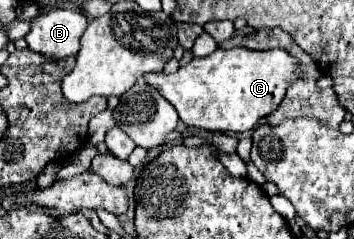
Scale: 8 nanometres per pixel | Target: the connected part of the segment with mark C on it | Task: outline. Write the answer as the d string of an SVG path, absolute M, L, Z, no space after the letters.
M246 47L216 49L208 57L194 57L176 73L146 73L144 81L172 103L180 119L206 131L242 133L272 113L286 95L288 83L296 75L296 59L282 49L250 51Z

